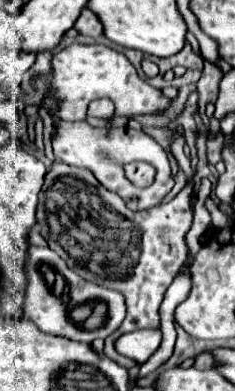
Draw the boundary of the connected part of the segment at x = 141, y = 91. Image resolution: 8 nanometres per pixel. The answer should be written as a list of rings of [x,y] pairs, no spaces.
[[[73,43],[53,57],[53,83],[49,95],[61,101],[57,109],[57,117],[65,121],[85,119],[87,105],[93,99],[101,99],[101,97],[111,99],[115,103],[115,115],[123,115],[123,117],[163,111],[169,99],[163,97],[159,89],[147,85],[141,77],[135,85],[135,77],[139,77],[139,73],[123,53],[99,43],[93,45]]]

